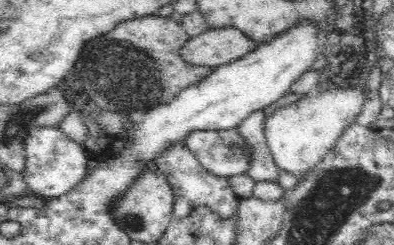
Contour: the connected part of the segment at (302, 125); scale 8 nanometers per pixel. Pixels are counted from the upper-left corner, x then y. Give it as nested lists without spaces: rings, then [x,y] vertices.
[[[351,86],[319,91],[315,96],[309,94],[292,104],[275,109],[266,118],[264,136],[278,170],[298,177],[313,170],[333,148],[343,130],[355,123],[364,100],[365,89],[362,86]]]

